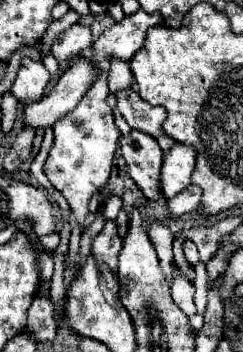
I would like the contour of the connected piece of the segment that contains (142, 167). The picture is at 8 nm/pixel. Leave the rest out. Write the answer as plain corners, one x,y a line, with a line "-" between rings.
133,129
127,137
121,137
121,153
127,161
129,175
145,193
145,197
149,201
165,199
161,195
163,151
157,141
151,135

